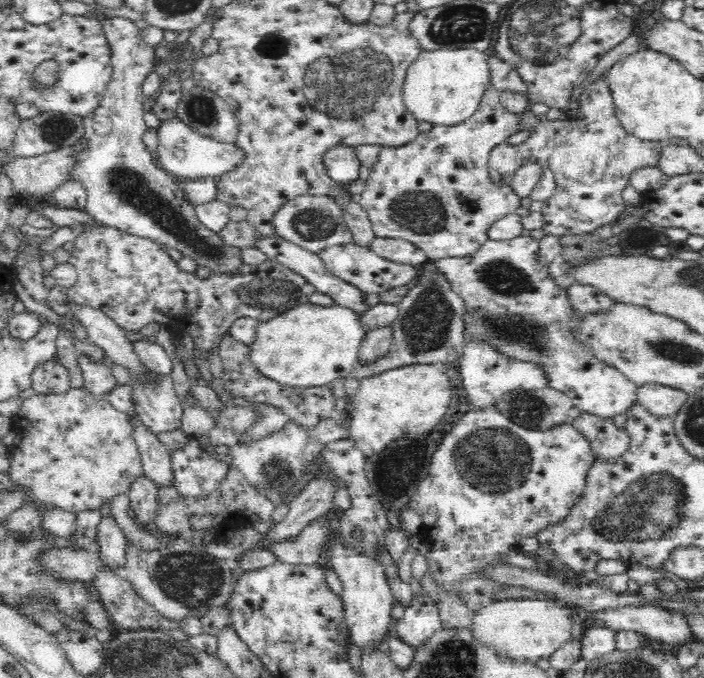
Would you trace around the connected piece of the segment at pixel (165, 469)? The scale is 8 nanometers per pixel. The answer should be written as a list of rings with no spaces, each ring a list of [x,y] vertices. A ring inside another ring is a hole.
[[[138,417],[134,419],[133,435],[139,448],[145,476],[158,485],[158,488],[175,486],[175,472],[171,463],[172,452],[157,436],[148,432]]]

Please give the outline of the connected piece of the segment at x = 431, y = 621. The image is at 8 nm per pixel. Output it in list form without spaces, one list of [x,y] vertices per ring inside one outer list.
[[[427,593],[424,597],[416,595],[395,627],[398,638],[416,650],[442,629],[439,609]]]

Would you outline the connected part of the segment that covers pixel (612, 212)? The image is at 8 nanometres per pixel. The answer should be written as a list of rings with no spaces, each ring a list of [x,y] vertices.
[[[605,74],[584,86],[584,91],[578,96],[575,106],[578,109],[577,116],[552,122],[543,119],[540,124],[529,130],[532,134],[524,142],[520,144],[500,142],[492,148],[488,158],[487,170],[490,181],[501,187],[508,186],[510,173],[519,168],[525,157],[540,166],[548,166],[554,172],[555,193],[541,208],[543,220],[541,230],[550,236],[590,234],[604,225],[616,223],[627,212],[627,205],[622,199],[622,190],[629,185],[631,175],[643,167],[658,167],[660,159],[660,146],[662,146],[660,141],[638,139],[632,134],[627,134],[620,126],[614,113],[613,99]]]

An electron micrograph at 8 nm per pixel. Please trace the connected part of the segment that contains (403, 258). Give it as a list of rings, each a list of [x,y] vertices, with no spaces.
[[[375,236],[368,248],[381,256],[394,262],[410,263],[414,266],[422,265],[428,258],[423,250],[404,239],[381,238]]]

